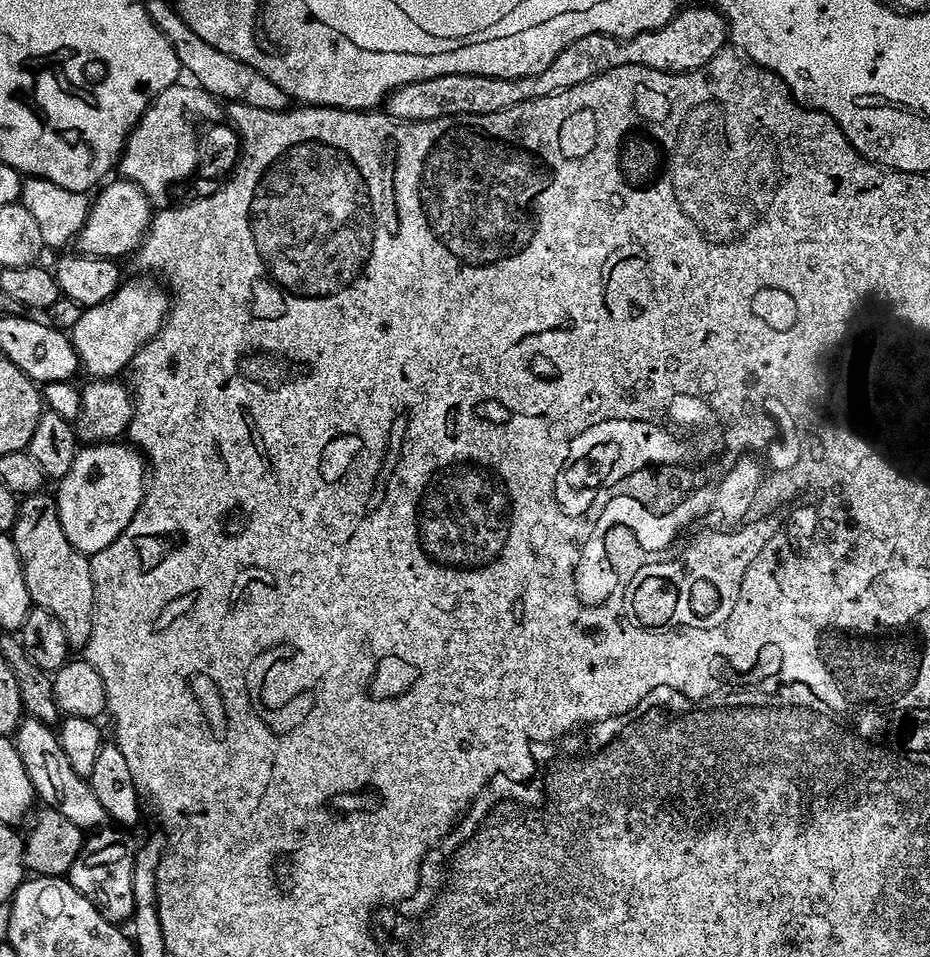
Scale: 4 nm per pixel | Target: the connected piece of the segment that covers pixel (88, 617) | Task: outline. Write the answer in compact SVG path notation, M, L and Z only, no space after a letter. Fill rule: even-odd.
M48 494L23 497L18 504L16 527L10 535L24 563L26 586L32 595L33 605L50 610L50 614L62 622L69 649L87 649L96 613L92 562L72 545L70 538L66 538L55 499Z

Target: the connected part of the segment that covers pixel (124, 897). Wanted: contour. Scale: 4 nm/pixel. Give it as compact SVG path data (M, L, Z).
M100 830L95 834L89 835L84 842L84 855L74 862L70 873L72 885L78 890L78 894L86 897L92 905L100 911L102 918L106 918L111 924L124 926L131 921L136 907L134 906L134 862L138 851L137 845L132 845L132 840L127 836L127 831L108 832Z

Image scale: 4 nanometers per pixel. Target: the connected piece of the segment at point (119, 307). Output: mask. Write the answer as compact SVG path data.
M144 278L148 280L136 280L133 284L125 283L121 288L113 294L111 298L109 298L106 302L102 302L101 304L94 305L92 307L85 307L84 313L82 314L82 318L79 319L78 324L72 328L70 331L70 335L72 337L72 345L74 346L74 350L78 354L78 358L80 359L80 367L86 373L89 372L89 377L93 379L115 379L119 377L120 372L124 369L124 371L131 365L132 360L137 354L140 352L142 348L145 347L150 341L155 340L156 336L164 329L165 324L168 323L168 313L170 311L170 296L167 291L163 287L159 288L158 285L155 284L155 279L152 278Z

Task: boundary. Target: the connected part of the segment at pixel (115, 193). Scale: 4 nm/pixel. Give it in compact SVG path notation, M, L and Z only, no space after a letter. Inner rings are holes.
M125 180L109 183L91 205L88 220L76 239L77 251L81 255L98 259L120 260L122 256L132 255L139 249L148 235L154 219L154 208L149 198L136 184ZM100 236L100 240L96 240Z

